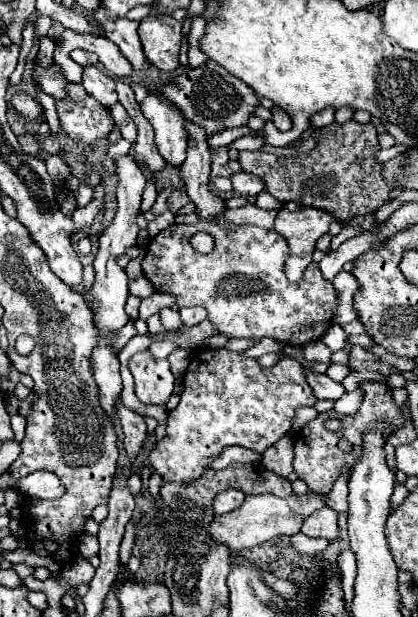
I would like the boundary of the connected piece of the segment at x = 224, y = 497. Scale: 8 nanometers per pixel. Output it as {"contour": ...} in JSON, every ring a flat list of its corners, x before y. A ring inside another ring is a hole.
{"contour":[[226,489,214,497,214,515,224,515,238,509,244,503,246,495,238,489]]}

